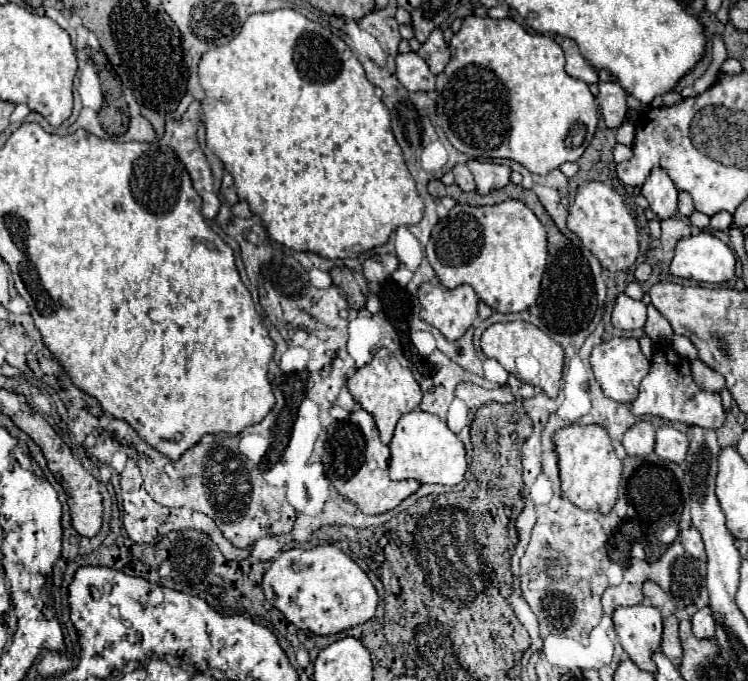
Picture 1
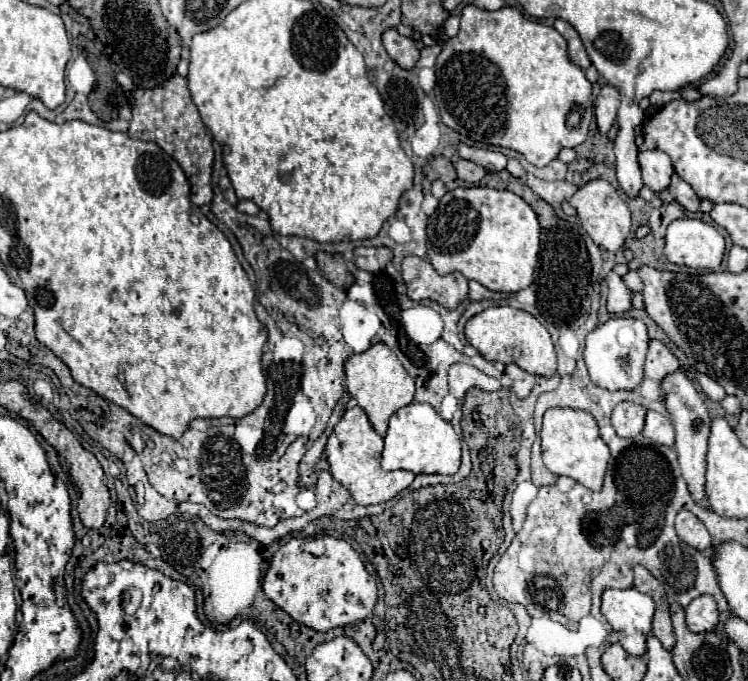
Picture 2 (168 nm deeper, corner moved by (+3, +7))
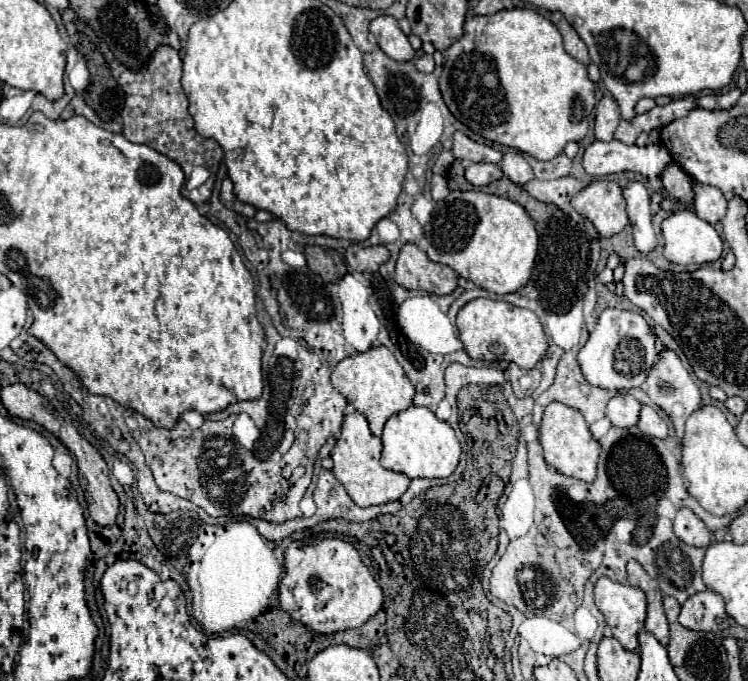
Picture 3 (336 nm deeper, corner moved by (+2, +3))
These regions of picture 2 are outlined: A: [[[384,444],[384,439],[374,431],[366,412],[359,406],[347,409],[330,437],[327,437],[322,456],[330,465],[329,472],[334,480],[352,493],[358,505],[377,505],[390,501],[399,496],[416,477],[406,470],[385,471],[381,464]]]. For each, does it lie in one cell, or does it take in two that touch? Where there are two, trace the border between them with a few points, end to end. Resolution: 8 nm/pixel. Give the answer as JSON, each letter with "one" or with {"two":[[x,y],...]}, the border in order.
{"A":"one"}

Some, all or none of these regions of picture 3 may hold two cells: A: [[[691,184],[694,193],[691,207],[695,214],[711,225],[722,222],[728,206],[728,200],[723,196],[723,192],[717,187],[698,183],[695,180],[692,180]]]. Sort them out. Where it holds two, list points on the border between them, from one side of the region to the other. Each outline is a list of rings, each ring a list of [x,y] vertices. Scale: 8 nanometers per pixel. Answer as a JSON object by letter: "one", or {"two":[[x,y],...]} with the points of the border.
{"A":"one"}

